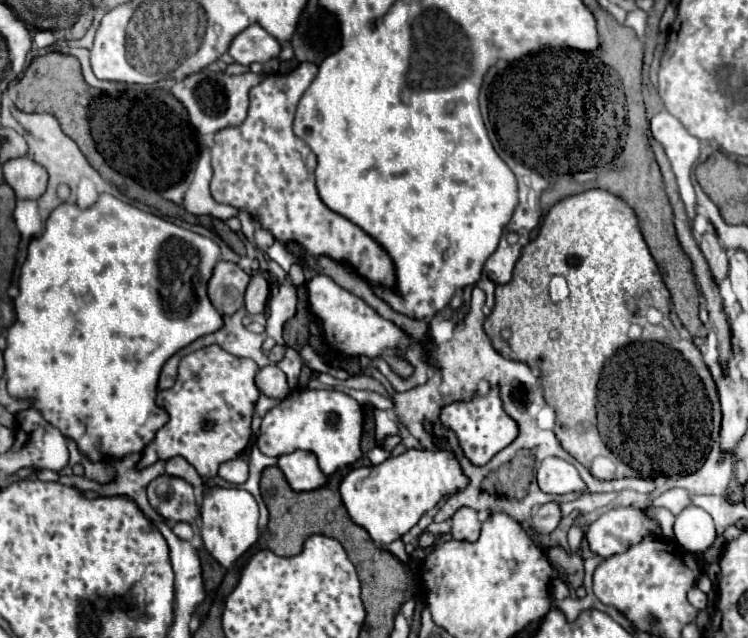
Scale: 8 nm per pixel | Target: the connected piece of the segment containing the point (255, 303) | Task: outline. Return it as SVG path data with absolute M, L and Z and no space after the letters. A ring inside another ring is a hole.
M254 275L246 295L244 295L244 305L248 309L248 313L264 313L268 303L268 281L262 275Z

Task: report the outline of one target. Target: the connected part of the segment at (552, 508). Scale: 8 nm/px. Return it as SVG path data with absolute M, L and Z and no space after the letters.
M546 503L540 511L538 511L538 515L532 519L532 529L536 531L536 533L540 533L540 535L548 535L548 533L552 533L556 527L558 527L558 523L560 523L560 519L562 519L562 509L560 509L560 505L558 503Z

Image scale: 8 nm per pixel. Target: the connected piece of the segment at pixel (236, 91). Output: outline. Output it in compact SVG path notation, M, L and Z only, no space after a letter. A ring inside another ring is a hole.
M202 69L194 75L188 75L186 79L178 81L172 87L172 93L176 99L180 99L188 111L190 123L194 125L194 129L200 135L206 133L216 133L224 127L230 125L240 125L246 119L248 113L248 105L250 105L250 87L260 83L260 75L254 73L244 73L244 75L226 75L222 71L210 71L210 69Z

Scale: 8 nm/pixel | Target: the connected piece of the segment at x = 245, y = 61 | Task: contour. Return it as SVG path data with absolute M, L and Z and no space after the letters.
M250 25L242 33L238 33L228 47L228 55L240 65L250 65L254 61L266 63L268 59L278 57L278 53L280 43L260 25Z

